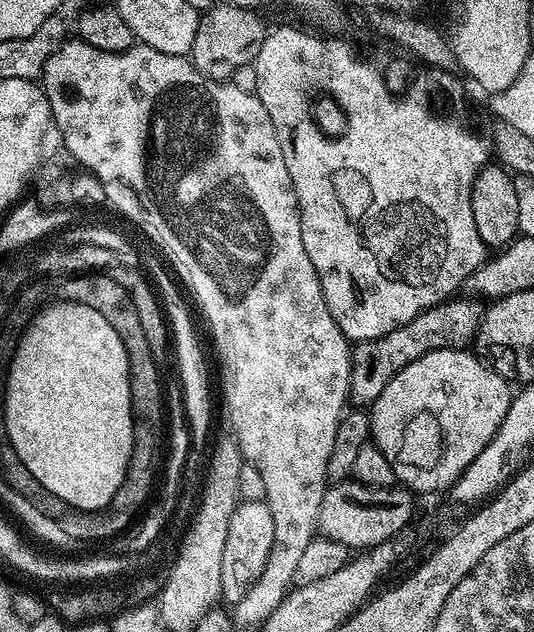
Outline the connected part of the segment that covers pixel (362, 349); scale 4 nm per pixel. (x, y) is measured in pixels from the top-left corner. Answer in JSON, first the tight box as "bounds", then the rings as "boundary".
{"bounds":[350,297,485,405],"boundary":[[[452,297],[446,303],[439,303],[435,307],[425,309],[417,317],[413,317],[403,327],[393,329],[393,333],[385,333],[376,339],[365,339],[356,342],[351,349],[351,394],[350,402],[355,405],[370,405],[381,393],[381,389],[385,389],[385,385],[389,385],[389,381],[393,381],[393,377],[397,373],[401,373],[401,369],[405,369],[405,365],[409,365],[413,361],[417,361],[421,357],[425,357],[425,353],[433,353],[434,351],[457,351],[467,349],[475,342],[475,334],[483,320],[485,310],[484,304],[475,297]]]}

